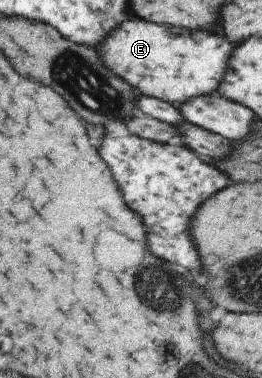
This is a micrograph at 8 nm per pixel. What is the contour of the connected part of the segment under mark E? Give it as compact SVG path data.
M125 19L95 47L105 69L137 89L141 95L159 99L175 107L193 99L215 93L223 79L227 59L237 45L222 33L187 31L145 23L141 19Z

